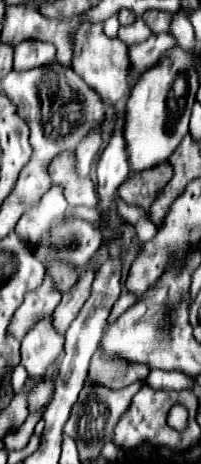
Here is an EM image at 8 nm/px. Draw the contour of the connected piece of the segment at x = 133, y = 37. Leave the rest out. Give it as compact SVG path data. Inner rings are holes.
M138 19L136 23L132 23L132 25L128 25L128 27L120 27L118 39L124 41L126 45L134 45L134 43L146 41L150 35L152 35L150 27L148 27L142 19Z

